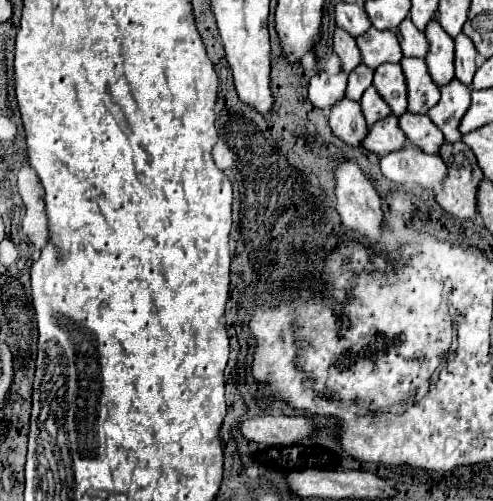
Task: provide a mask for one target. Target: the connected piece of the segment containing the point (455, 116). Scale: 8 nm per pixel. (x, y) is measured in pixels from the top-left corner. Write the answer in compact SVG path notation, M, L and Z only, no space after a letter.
M453 78L449 84L441 86L441 98L439 102L427 112L431 122L443 132L447 142L459 142L461 132L459 132L459 122L463 114L467 112L471 102L471 90L457 78Z

